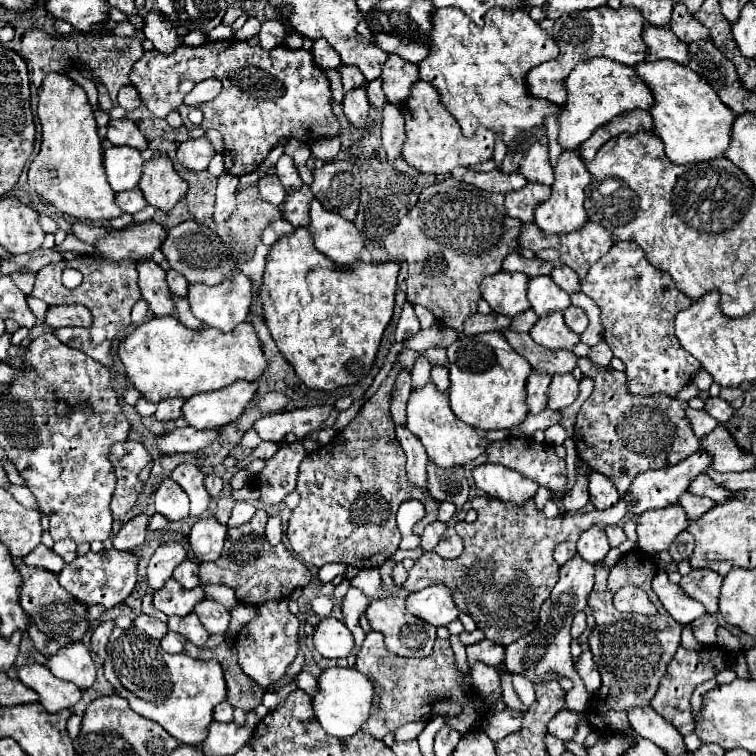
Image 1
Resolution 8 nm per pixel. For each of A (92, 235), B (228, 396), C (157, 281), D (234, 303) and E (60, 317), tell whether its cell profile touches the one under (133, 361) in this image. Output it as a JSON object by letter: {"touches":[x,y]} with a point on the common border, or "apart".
{"A":"apart","B":{"touches":[222,388]},"C":{"touches":[163,315]},"D":{"touches":[225,331]},"E":"apart"}

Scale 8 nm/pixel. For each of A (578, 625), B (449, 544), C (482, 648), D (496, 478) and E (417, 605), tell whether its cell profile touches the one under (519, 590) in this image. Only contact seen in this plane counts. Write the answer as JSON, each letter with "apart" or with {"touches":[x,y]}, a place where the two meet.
{"A":"apart","B":{"touches":[462,550]},"C":{"touches":[495,641]},"D":{"touches":[506,502]},"E":{"touches":[445,588]}}

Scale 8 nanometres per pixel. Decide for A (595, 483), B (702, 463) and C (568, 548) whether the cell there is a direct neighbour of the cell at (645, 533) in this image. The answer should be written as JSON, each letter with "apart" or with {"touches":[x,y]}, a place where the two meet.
{"A":"apart","B":{"touches":[657,508]},"C":"apart"}

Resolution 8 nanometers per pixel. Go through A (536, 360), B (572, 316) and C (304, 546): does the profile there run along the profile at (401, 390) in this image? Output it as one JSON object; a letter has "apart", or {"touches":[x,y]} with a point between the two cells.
{"A":"apart","B":"apart","C":{"touches":[391,394]}}

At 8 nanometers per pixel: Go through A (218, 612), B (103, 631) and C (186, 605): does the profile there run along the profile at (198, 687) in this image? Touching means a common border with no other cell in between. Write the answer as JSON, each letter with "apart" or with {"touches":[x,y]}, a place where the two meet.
{"A":"apart","B":{"touches":[108,639]},"C":"apart"}

